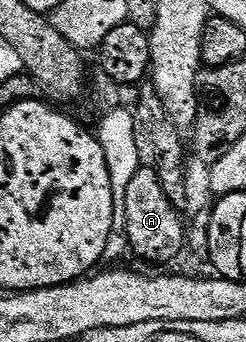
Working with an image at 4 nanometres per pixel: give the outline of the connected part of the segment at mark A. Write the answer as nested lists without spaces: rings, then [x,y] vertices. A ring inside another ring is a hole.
[[[142,166],[127,185],[123,213],[125,237],[139,258],[155,265],[163,265],[180,255],[185,243],[185,231],[180,219],[182,216],[167,199],[157,174],[151,168]]]

